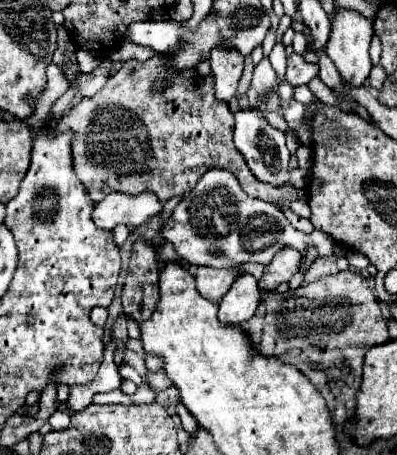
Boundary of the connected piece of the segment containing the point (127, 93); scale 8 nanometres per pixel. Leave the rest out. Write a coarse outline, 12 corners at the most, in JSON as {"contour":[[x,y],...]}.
{"contour":[[128,60],[56,124],[92,202],[190,192],[210,168],[254,178],[212,76]]}

